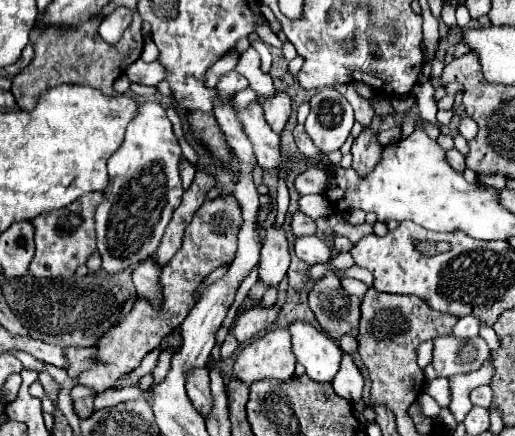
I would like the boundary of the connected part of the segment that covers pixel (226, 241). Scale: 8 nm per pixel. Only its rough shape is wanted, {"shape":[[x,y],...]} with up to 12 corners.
{"shape":[[234,196],[206,200],[162,268],[162,308],[136,300],[78,376],[104,392],[184,322],[234,260]]}

